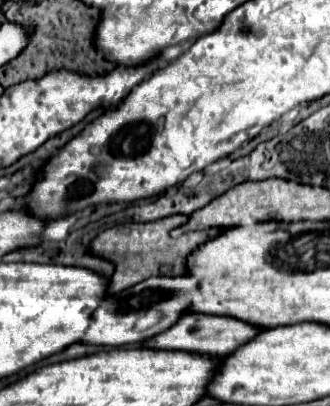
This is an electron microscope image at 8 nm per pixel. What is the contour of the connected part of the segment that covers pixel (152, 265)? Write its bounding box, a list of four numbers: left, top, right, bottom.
[90,216,206,294]

